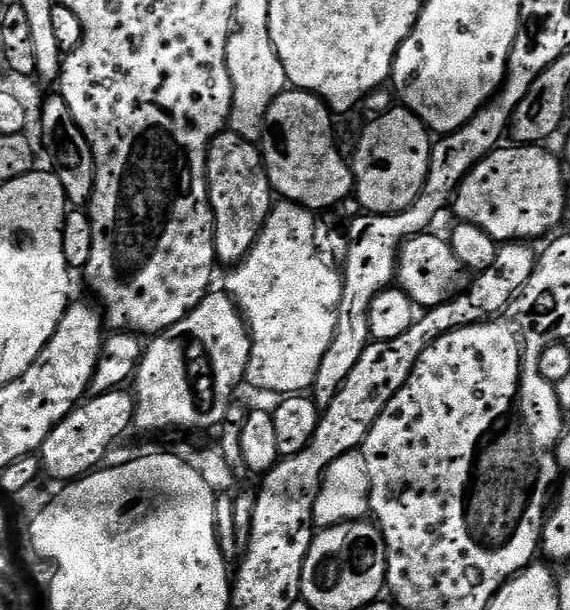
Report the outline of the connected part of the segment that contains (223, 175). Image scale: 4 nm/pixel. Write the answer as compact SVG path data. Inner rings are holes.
M228 129L208 147L208 200L216 232L214 245L221 264L235 265L248 255L274 206L274 192L264 168L261 148Z

